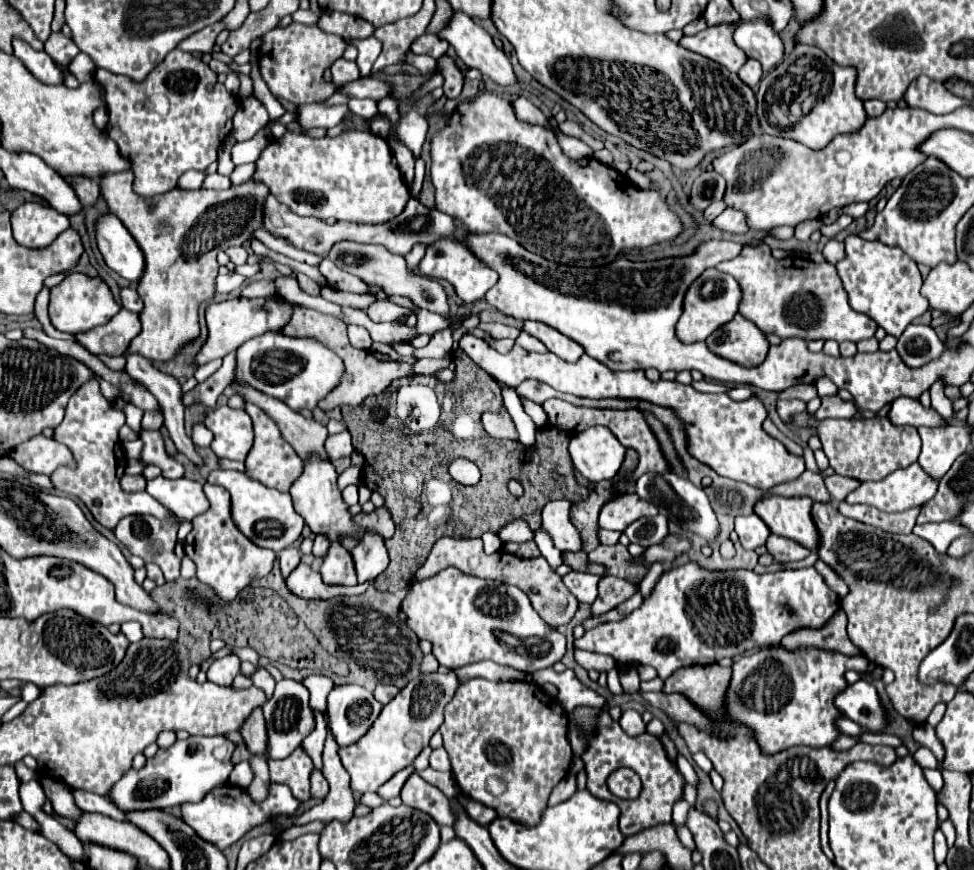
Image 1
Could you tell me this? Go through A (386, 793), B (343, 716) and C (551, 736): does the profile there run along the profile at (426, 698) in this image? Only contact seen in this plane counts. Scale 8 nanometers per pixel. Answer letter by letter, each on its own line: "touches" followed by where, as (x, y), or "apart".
A: touches (391, 777)
B: touches (366, 731)
C: touches (446, 705)

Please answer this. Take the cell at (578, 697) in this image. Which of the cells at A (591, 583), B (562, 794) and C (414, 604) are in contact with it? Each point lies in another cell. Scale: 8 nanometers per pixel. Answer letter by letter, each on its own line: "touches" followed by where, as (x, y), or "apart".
A: apart
B: apart
C: touches (539, 670)

